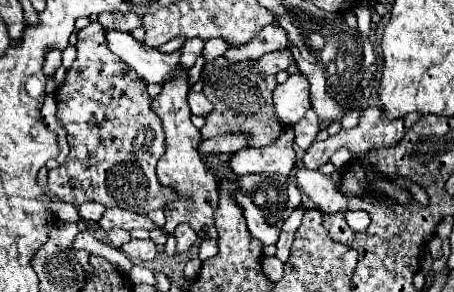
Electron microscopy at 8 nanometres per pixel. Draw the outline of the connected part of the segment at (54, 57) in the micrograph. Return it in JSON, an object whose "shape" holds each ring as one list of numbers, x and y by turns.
{"shape":[[49,49,45,53,45,63,43,63,43,73,53,75,61,67,61,49]]}

